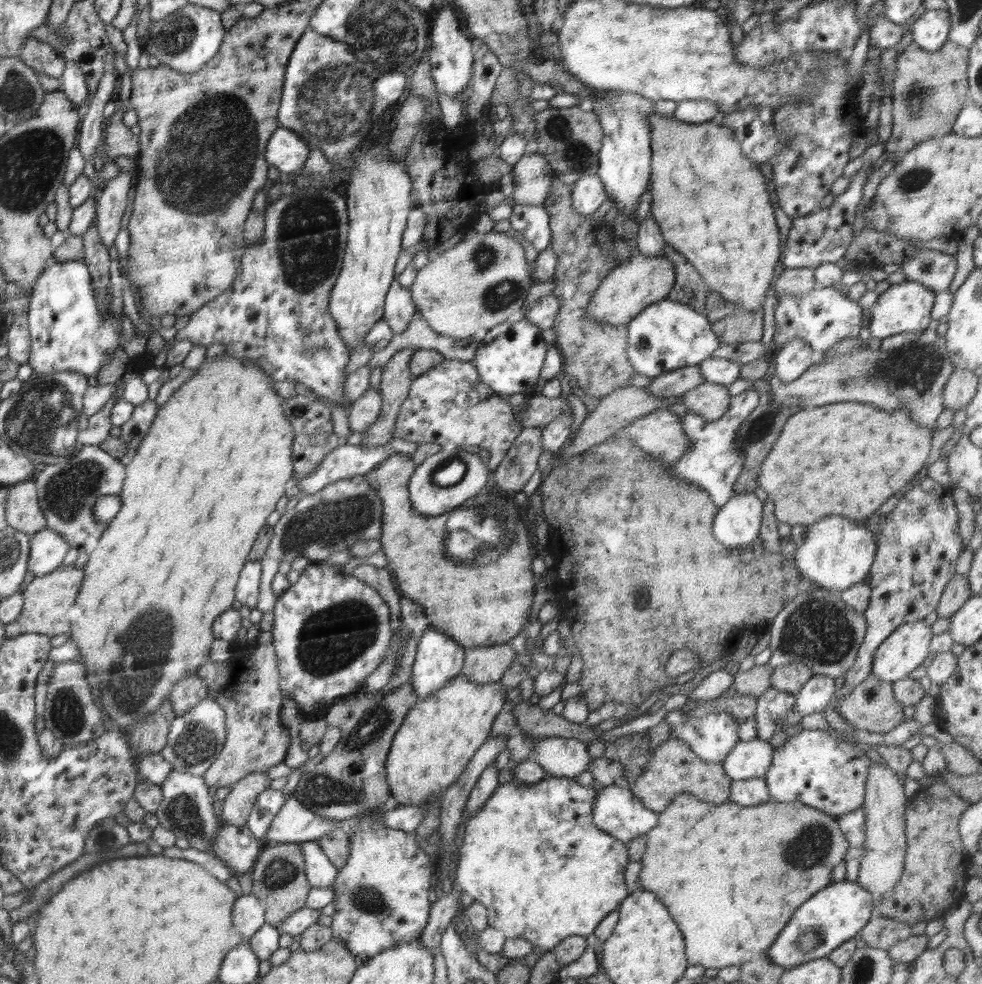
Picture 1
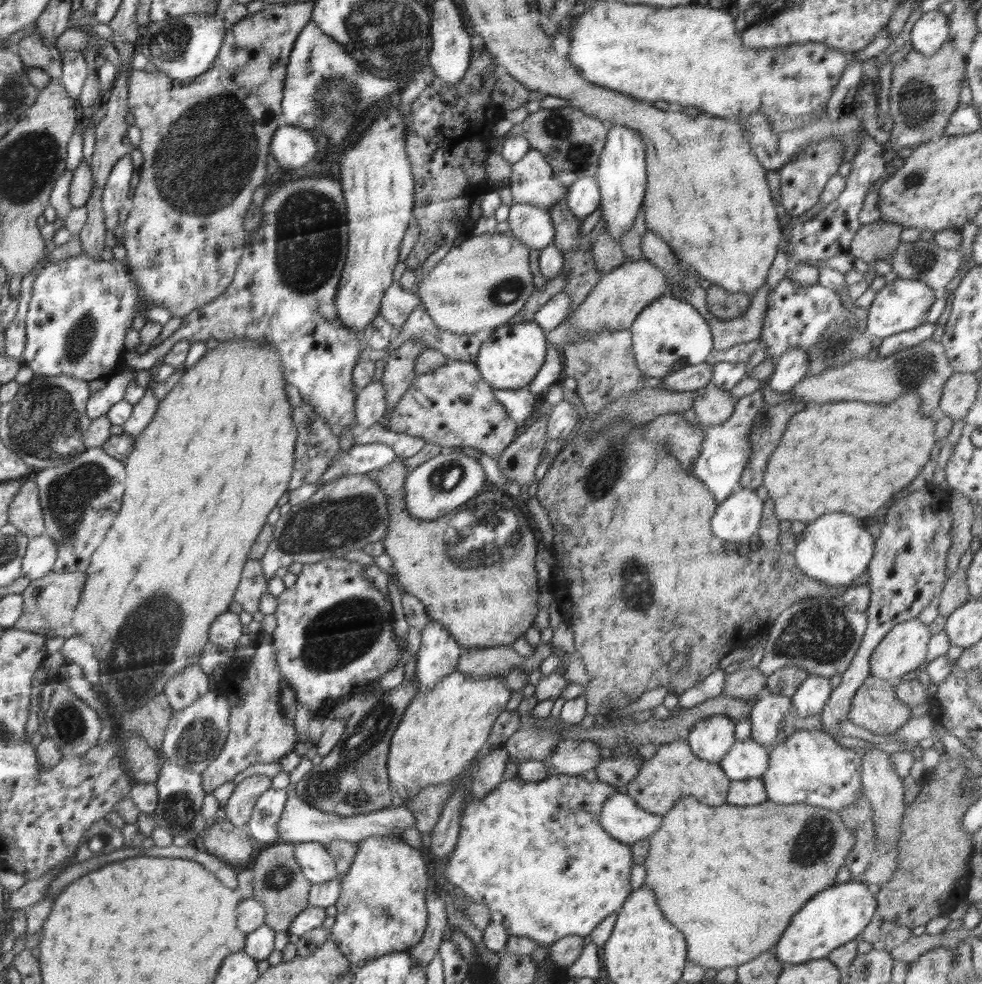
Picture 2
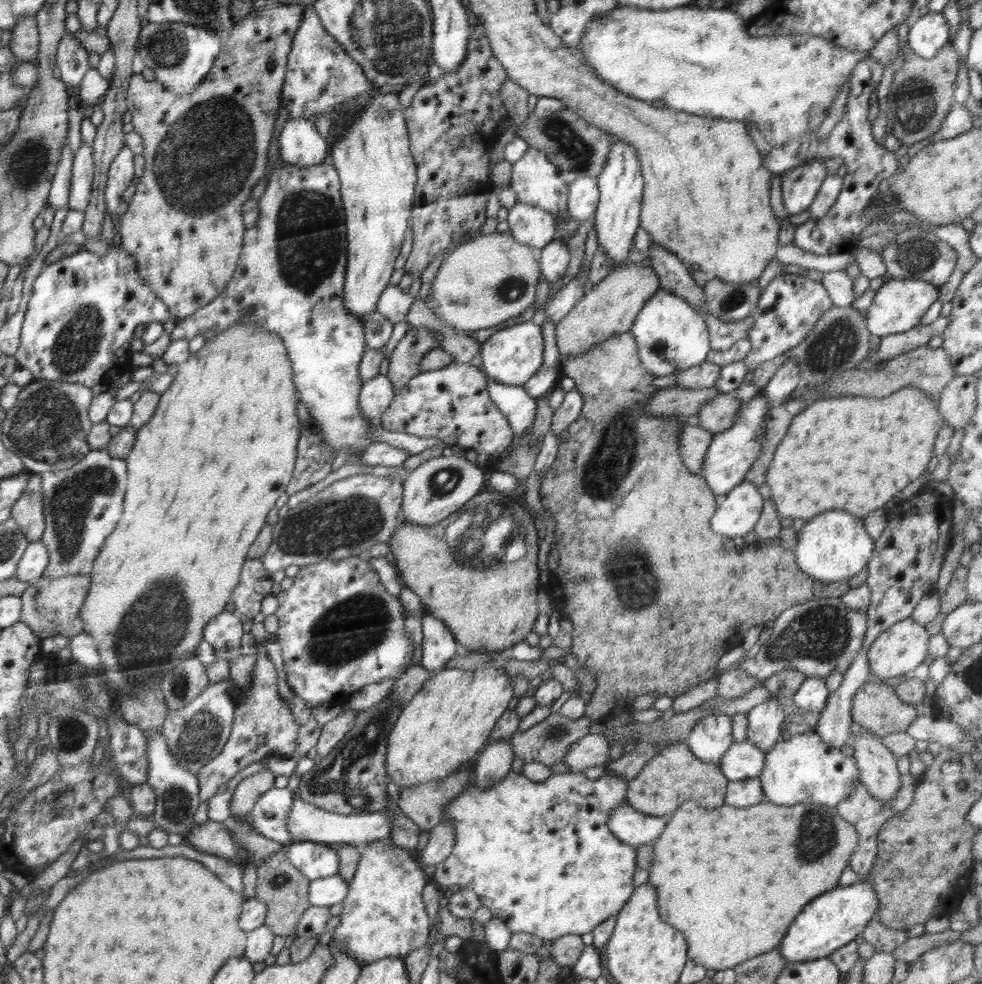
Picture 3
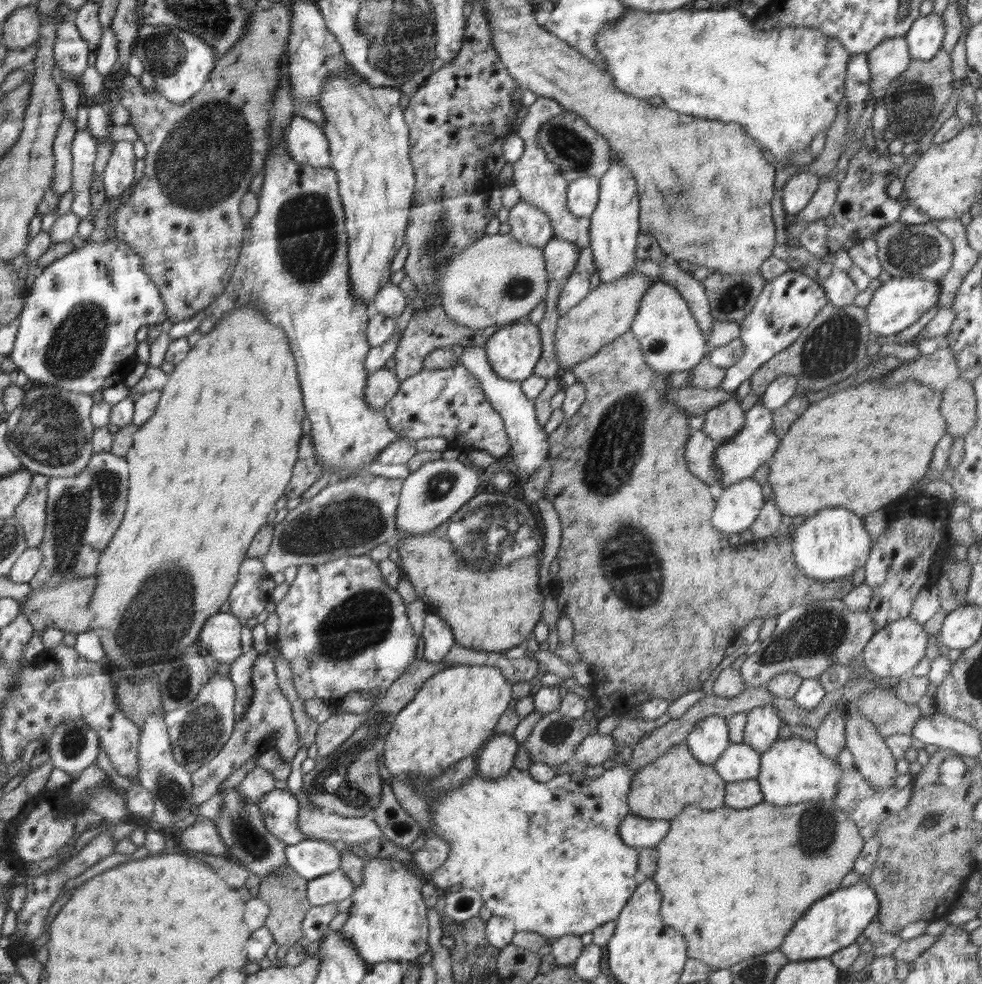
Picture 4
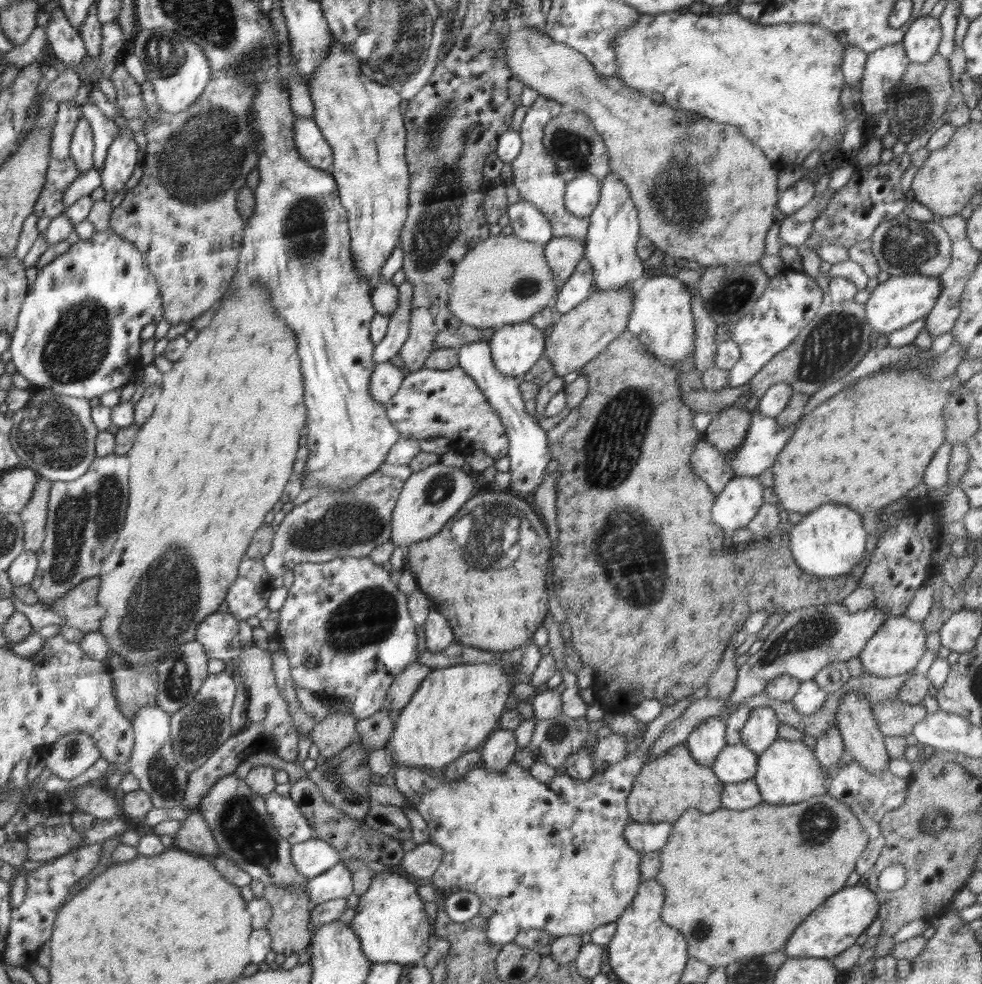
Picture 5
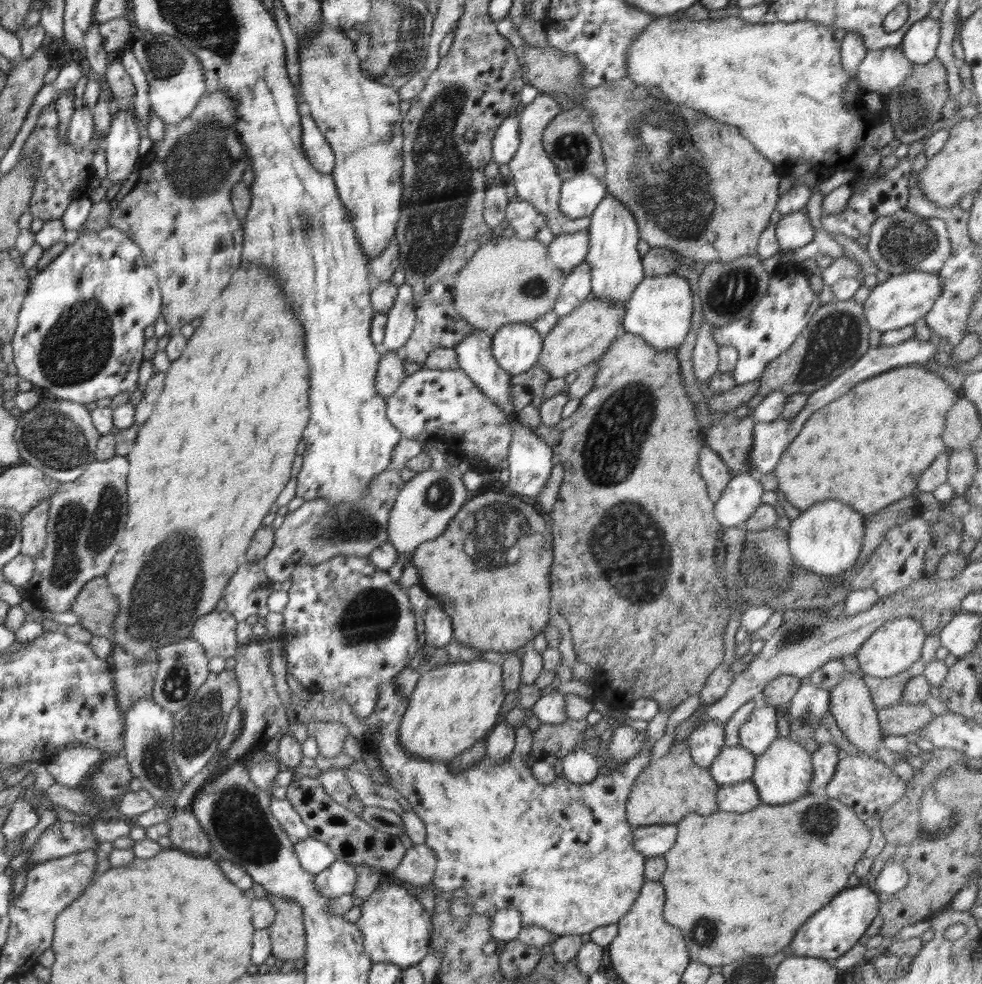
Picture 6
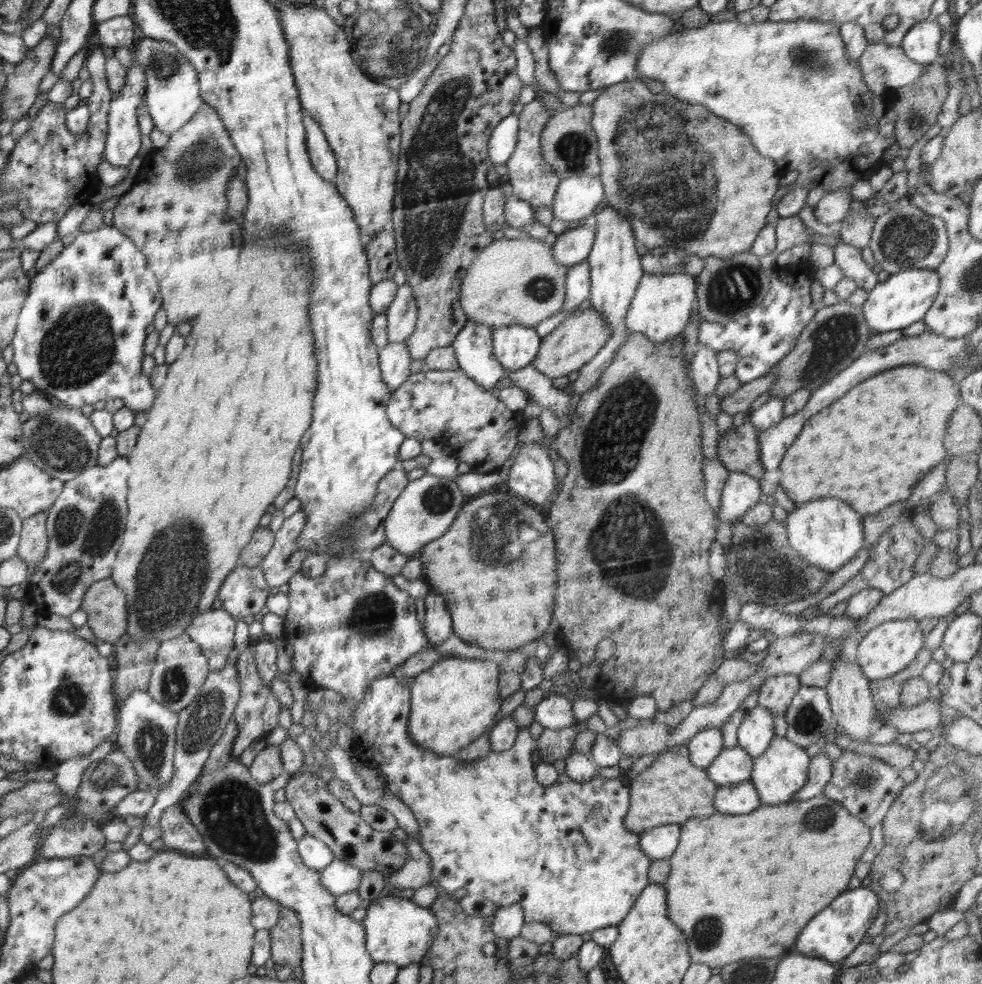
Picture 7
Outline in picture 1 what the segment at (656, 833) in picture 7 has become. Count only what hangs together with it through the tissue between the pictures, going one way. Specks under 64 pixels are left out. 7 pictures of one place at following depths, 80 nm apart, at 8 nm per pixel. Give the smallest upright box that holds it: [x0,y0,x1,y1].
[592,783,658,844]

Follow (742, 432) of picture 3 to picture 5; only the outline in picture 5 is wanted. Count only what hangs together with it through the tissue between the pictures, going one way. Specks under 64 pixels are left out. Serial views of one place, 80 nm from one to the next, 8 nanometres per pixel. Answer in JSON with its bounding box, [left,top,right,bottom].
[725,408,790,477]

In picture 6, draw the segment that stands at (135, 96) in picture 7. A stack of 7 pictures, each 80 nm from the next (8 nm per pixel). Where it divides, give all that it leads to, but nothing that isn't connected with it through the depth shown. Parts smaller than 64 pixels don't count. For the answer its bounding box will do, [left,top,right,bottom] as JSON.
[103,106,140,189]

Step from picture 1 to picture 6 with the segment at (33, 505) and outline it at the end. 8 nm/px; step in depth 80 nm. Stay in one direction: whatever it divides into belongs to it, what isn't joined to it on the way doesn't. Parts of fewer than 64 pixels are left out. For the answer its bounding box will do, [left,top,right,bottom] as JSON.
[21,500,49,559]

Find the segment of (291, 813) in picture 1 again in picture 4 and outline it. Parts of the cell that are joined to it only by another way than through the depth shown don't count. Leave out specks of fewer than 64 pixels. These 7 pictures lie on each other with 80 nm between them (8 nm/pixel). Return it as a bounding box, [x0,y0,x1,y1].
[298,806,383,843]

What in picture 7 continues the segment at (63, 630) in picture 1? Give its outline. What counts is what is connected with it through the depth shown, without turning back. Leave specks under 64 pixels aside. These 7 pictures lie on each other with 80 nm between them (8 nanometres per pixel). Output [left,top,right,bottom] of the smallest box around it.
[82,578,129,643]

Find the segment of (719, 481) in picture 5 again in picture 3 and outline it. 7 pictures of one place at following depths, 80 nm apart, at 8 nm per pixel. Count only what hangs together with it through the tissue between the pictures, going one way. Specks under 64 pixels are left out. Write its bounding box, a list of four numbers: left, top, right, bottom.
[678,419,713,475]

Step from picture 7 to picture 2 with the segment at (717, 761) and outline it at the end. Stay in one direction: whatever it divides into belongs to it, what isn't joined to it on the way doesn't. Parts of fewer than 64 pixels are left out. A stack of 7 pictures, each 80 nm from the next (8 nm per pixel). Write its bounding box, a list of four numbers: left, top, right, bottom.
[719,741,770,781]

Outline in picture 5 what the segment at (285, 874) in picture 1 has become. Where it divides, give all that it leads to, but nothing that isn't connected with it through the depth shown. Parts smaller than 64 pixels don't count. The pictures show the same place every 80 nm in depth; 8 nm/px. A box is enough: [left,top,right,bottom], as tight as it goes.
[264,886,312,957]

